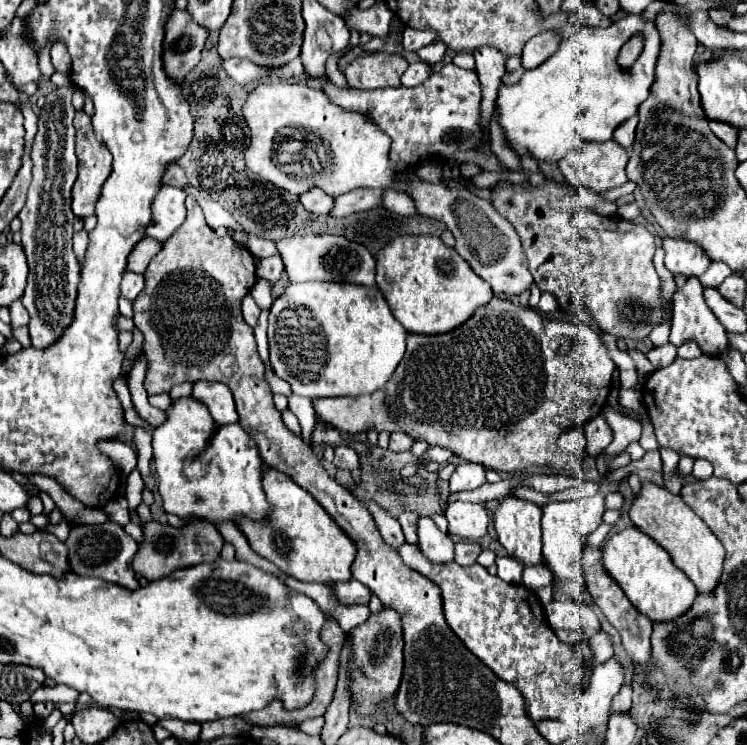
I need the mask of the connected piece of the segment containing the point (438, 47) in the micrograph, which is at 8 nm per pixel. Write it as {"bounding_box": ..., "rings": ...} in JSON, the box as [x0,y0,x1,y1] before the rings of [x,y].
{"bounding_box":[418,41,446,65],"rings":[[[438,41],[438,43],[432,43],[432,45],[428,45],[428,47],[422,47],[422,49],[418,51],[418,55],[420,55],[422,61],[434,65],[434,63],[438,63],[438,61],[444,57],[444,51],[446,51],[446,45],[444,45],[442,41]]]}

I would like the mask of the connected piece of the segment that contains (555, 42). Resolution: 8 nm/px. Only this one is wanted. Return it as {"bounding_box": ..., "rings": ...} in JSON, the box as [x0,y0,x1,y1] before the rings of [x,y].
{"bounding_box":[522,31,562,69],"rings":[[[542,31],[538,35],[534,35],[522,53],[522,65],[526,69],[534,69],[538,65],[542,65],[550,55],[554,55],[558,51],[562,37],[556,31]]]}

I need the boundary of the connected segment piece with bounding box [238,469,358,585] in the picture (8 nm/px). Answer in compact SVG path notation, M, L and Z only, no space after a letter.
M268 469L264 471L264 491L272 503L272 515L266 523L250 523L250 519L238 519L238 529L246 535L250 547L270 563L274 563L284 575L298 581L316 583L344 583L352 579L352 563L358 549L354 541L336 525L336 521L312 499L308 491L296 485L288 475Z

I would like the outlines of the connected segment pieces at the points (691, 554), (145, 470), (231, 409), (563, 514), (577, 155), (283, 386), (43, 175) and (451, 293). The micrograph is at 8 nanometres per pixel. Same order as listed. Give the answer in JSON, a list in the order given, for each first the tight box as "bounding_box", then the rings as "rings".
[{"bounding_box":[630,483,724,593],"rings":[[[642,483],[640,495],[630,507],[632,523],[652,537],[662,549],[668,551],[672,563],[686,573],[686,577],[696,585],[698,593],[712,593],[722,575],[724,547],[718,543],[716,535],[706,527],[706,523],[682,501],[682,497],[672,495],[668,489],[654,483]]]},{"bounding_box":[134,427,154,491],"rings":[[[134,427],[134,443],[138,447],[138,471],[144,479],[148,491],[154,491],[154,475],[150,471],[150,457],[152,457],[152,435],[140,427]]]},{"bounding_box":[192,381,238,425],"rings":[[[198,381],[194,383],[192,397],[208,407],[210,415],[214,415],[214,421],[218,425],[230,425],[238,421],[238,413],[236,413],[230,389],[224,383]]]},{"bounding_box":[542,495,606,605],"rings":[[[594,495],[590,499],[580,499],[580,501],[560,501],[560,503],[548,503],[542,509],[542,541],[544,541],[544,559],[548,569],[554,575],[554,595],[572,599],[582,605],[592,605],[594,599],[588,593],[584,575],[580,573],[578,561],[580,553],[584,549],[584,543],[588,535],[602,523],[602,513],[606,511],[604,507],[604,497]]]},{"bounding_box":[558,141,628,195],"rings":[[[614,141],[612,143],[582,143],[574,151],[570,151],[570,155],[562,159],[562,163],[558,163],[558,169],[570,185],[600,195],[628,181],[626,163],[628,163],[628,151],[618,147]]]},{"bounding_box":[266,367,292,397],"rings":[[[266,367],[266,379],[268,379],[268,383],[270,383],[270,389],[272,389],[272,393],[274,393],[274,395],[276,395],[276,393],[280,393],[280,395],[286,395],[286,397],[290,397],[290,395],[292,395],[292,391],[290,391],[290,385],[288,385],[286,381],[278,379],[278,377],[272,373],[272,367]]]},{"bounding_box":[18,85,80,347],"rings":[[[72,85],[56,87],[46,95],[46,103],[40,109],[38,133],[32,143],[32,183],[28,199],[18,219],[22,221],[22,249],[28,257],[30,275],[22,303],[30,313],[30,339],[34,347],[48,347],[62,335],[74,317],[74,299],[78,295],[80,261],[72,251],[72,223],[74,213],[70,209],[70,191],[76,181],[76,153],[74,153],[74,113]]]},{"bounding_box":[376,235,494,335],"rings":[[[404,235],[388,243],[382,251],[376,255],[376,285],[384,293],[392,313],[402,323],[402,327],[408,333],[420,333],[420,335],[438,335],[448,333],[466,323],[478,307],[484,307],[492,301],[494,293],[490,285],[484,279],[478,279],[474,271],[470,271],[470,265],[450,247],[446,247],[438,237],[430,235]]]}]

